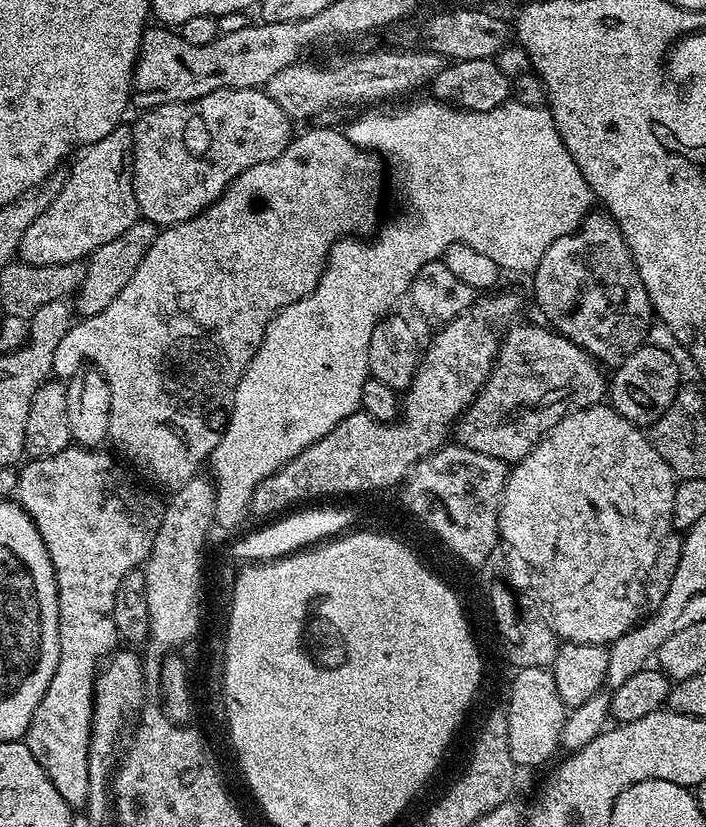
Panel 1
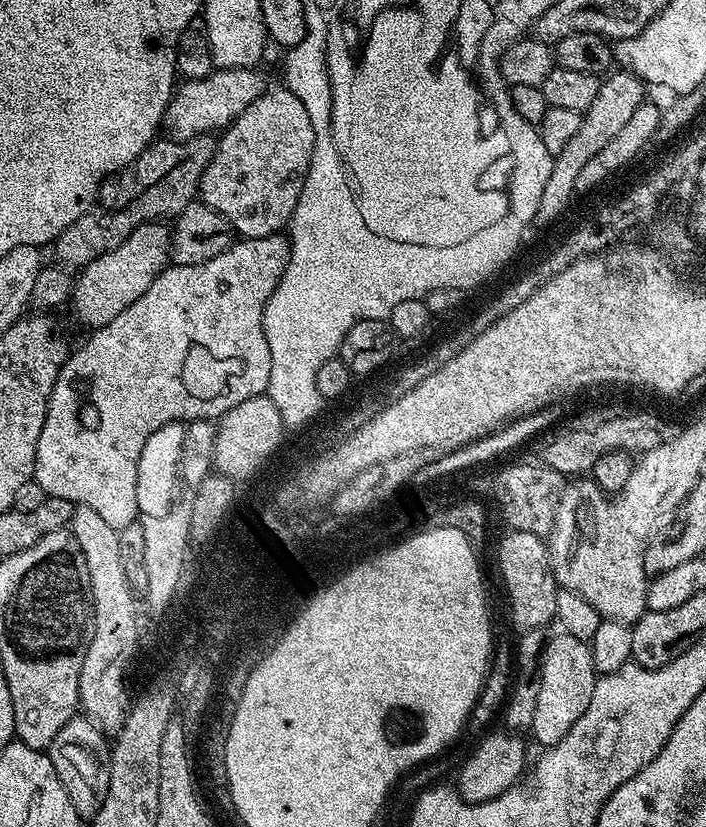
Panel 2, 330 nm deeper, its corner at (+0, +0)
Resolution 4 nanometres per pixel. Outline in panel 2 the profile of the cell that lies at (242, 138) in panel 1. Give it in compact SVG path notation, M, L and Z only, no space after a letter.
M275 88L250 102L244 113L223 129L216 152L202 174L198 189L199 199L224 217L237 237L250 240L275 236L289 227L294 206L298 206L298 194L302 194L310 154L314 150L314 128L310 126L310 114L306 114L306 106L302 106L302 102L298 102L298 98L294 98L287 88Z

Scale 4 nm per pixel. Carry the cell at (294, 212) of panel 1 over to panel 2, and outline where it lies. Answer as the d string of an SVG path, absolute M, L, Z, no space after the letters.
M280 234L253 240L237 239L225 252L210 258L210 262L194 266L178 264L165 268L158 274L158 278L154 278L154 282L150 282L150 290L146 290L146 294L142 294L138 302L126 306L126 310L122 310L122 314L118 314L118 318L114 318L106 326L95 329L89 335L92 337L77 352L75 349L69 355L68 361L61 366L58 378L54 382L54 390L50 394L46 422L38 438L34 477L35 483L42 486L44 493L71 500L73 505L90 506L108 525L114 526L117 530L137 523L139 508L135 482L138 478L139 456L142 454L147 439L159 427L166 426L167 423L219 418L234 406L267 393L270 382L270 346L266 342L264 333L264 308L268 304L268 299L274 294L278 282L284 276L284 269L288 267L288 253L289 241Z

